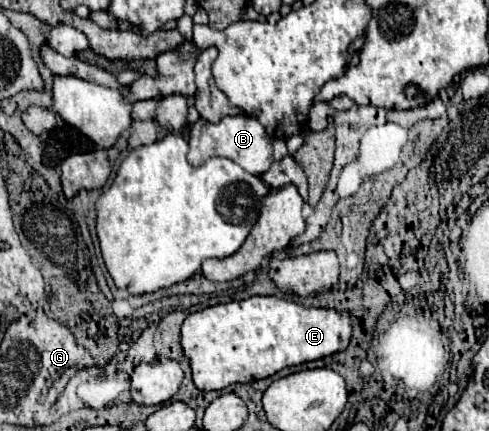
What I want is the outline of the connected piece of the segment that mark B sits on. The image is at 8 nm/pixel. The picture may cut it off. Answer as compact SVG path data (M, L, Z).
M237 115L237 117L223 117L219 123L209 123L205 119L199 119L191 131L189 131L189 153L187 161L193 167L203 165L209 157L227 157L235 163L239 163L245 171L253 175L263 175L271 163L273 163L273 145L271 137L265 133L263 125L249 117L249 115Z

